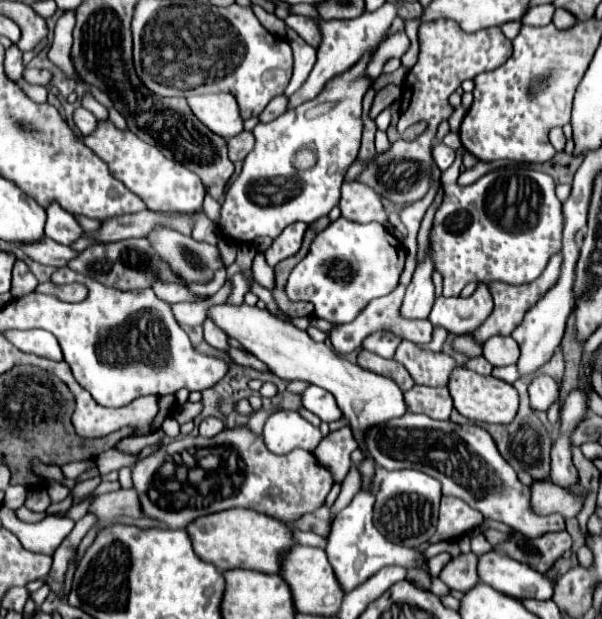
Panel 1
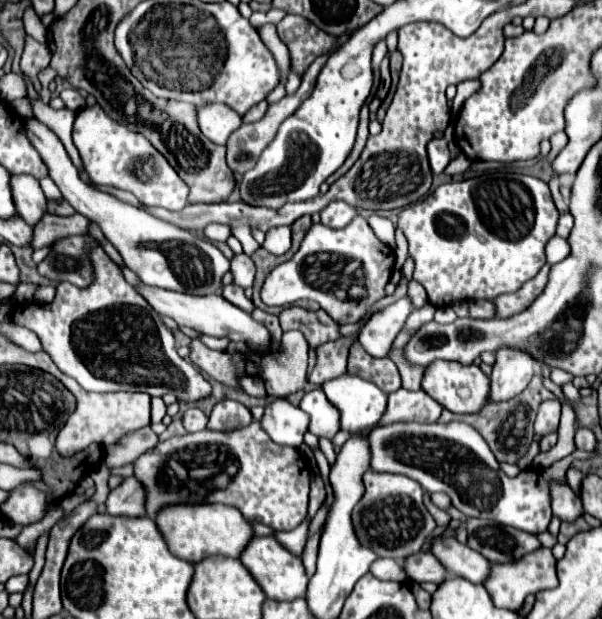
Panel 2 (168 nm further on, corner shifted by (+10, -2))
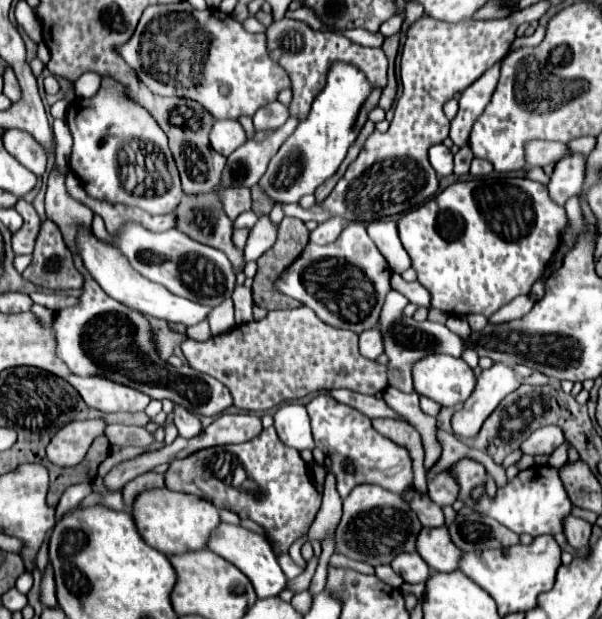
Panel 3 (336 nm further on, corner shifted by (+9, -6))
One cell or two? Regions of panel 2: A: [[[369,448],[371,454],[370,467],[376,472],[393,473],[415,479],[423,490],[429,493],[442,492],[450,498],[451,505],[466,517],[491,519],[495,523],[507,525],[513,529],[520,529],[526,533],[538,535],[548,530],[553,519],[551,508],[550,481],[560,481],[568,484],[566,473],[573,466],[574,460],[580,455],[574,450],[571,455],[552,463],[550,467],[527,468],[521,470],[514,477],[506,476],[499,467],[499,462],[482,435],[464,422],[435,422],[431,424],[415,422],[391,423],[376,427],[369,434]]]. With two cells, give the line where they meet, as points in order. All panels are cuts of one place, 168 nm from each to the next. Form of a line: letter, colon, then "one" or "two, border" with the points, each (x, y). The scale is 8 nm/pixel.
A: one

